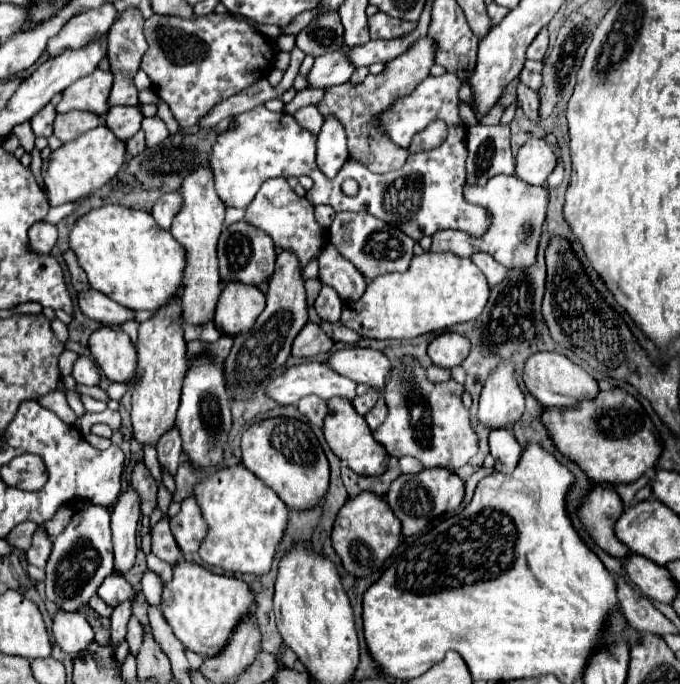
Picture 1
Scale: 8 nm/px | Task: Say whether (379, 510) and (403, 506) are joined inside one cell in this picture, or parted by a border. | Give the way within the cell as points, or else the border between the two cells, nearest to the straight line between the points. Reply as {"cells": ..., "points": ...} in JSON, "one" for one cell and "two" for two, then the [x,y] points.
{"cells":"two","points":[[385,496],[387,503],[389,503],[391,509],[396,513],[396,516],[401,520],[404,538]]}

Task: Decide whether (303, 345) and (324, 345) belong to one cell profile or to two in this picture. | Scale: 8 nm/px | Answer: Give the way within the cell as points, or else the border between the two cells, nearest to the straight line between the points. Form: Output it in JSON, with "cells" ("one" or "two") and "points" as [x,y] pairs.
{"cells":"one","points":[[315,343]]}

